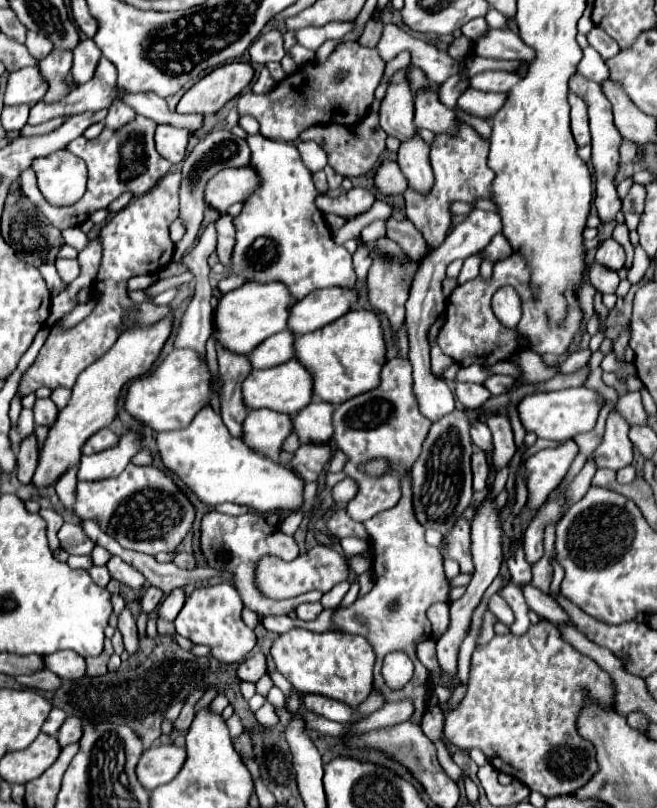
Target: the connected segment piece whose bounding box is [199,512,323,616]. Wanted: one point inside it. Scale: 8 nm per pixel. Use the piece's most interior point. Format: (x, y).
(229, 544)

